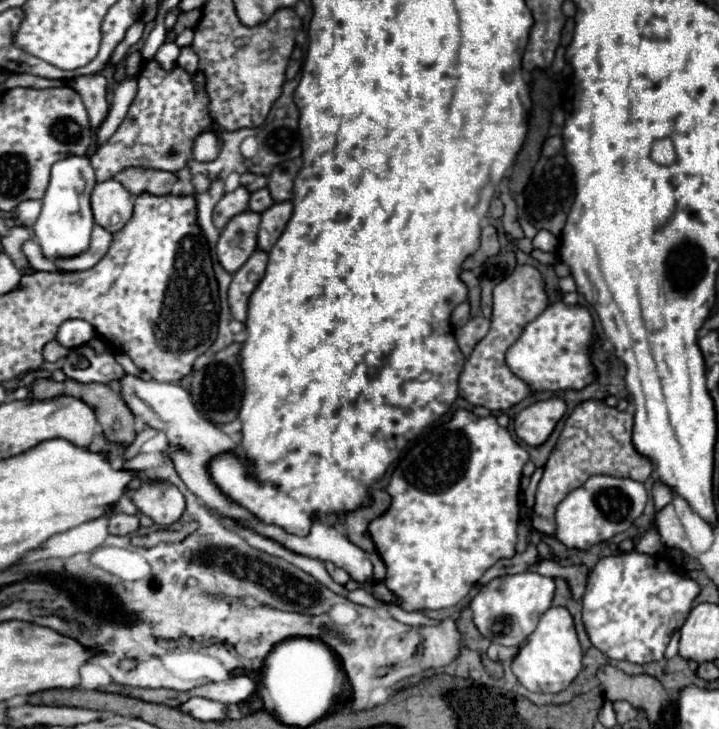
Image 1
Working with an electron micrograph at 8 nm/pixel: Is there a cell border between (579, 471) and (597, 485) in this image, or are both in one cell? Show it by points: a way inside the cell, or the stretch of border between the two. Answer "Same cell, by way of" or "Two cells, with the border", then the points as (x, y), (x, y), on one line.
Two cells, with the border (553, 538), (556, 528), (555, 514), (557, 506), (573, 490), (582, 486), (591, 476), (607, 475), (631, 478), (631, 480), (647, 484)

